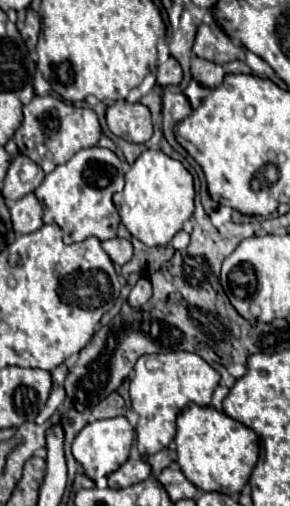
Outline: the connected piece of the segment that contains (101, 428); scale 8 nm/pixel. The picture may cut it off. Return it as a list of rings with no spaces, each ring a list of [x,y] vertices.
[[[124,416],[108,418],[108,420],[94,420],[94,422],[86,424],[78,432],[78,436],[74,438],[72,454],[82,464],[84,474],[90,480],[94,480],[96,486],[106,486],[104,480],[128,460],[128,454],[130,454],[130,448],[132,448],[132,440],[134,440],[134,428],[130,426],[130,422]]]

